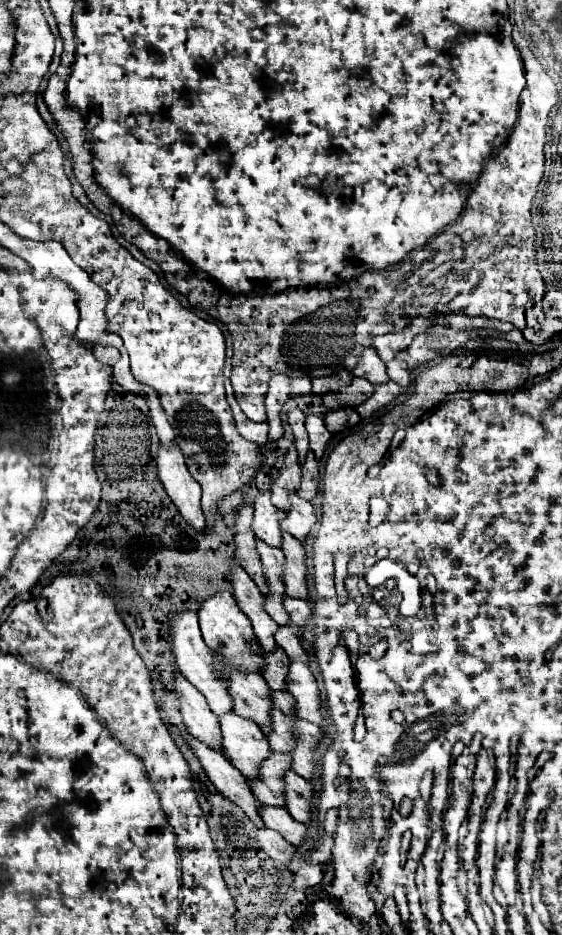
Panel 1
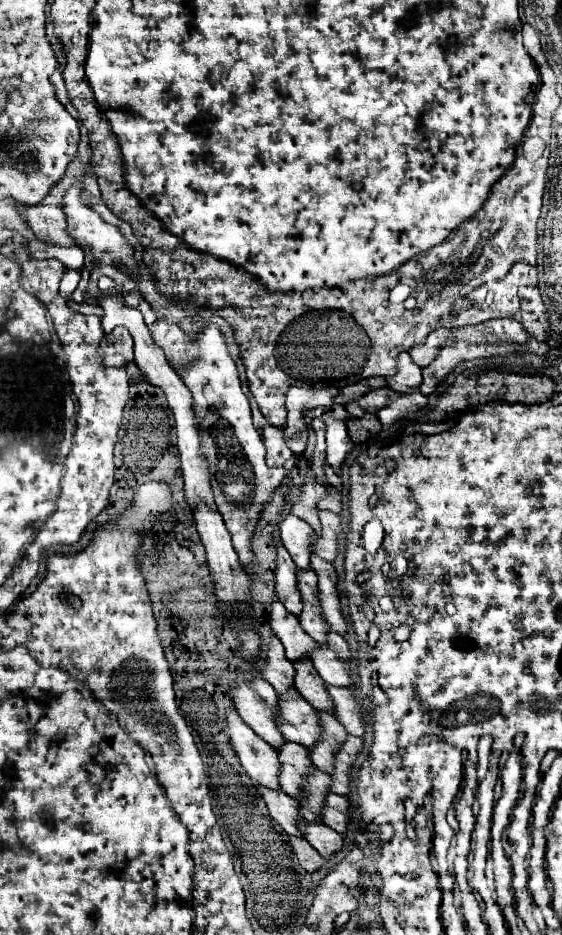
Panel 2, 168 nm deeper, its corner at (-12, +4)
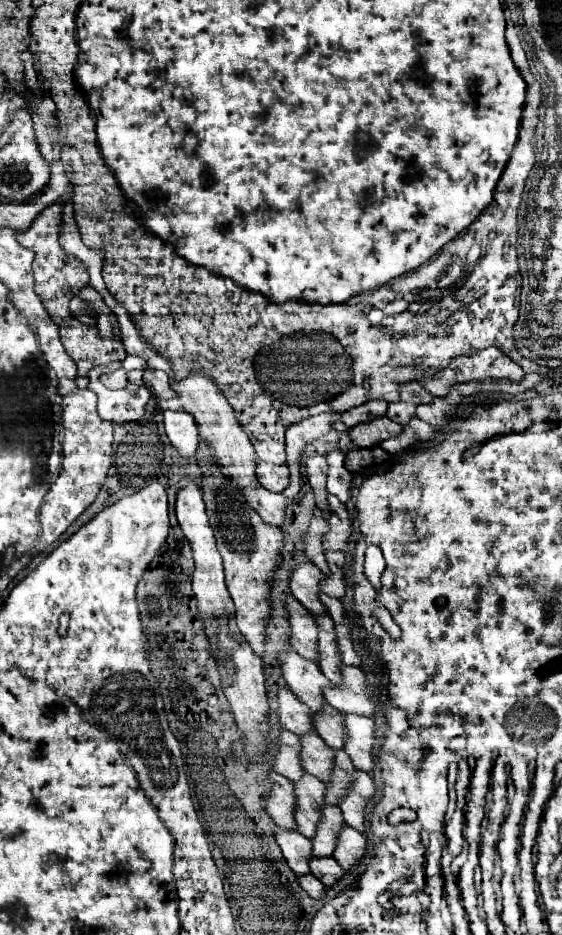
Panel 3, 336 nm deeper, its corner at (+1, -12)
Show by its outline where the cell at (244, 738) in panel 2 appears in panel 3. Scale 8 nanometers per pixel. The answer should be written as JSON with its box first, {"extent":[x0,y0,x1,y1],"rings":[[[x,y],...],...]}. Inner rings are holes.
{"extent":[265,772,297,830],"rings":[[[271,772],[271,794],[265,798],[267,800],[267,812],[275,820],[279,828],[285,830],[297,830],[295,820],[293,820],[293,782],[289,782],[285,776]]]}

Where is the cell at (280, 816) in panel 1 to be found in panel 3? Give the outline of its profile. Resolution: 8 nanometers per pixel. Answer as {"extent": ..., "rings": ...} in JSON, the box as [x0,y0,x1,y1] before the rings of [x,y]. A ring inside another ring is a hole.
{"extent":[309,858,345,888],"rings":[[[313,858],[309,866],[311,866],[311,874],[319,878],[327,888],[331,888],[337,880],[345,876],[345,870],[333,858]]]}

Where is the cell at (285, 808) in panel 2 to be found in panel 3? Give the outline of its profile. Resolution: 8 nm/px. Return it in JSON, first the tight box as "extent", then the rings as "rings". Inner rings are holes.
{"extent":[275,828,313,876],"rings":[[[277,828],[275,832],[275,840],[283,850],[283,856],[289,864],[289,868],[299,874],[305,876],[311,872],[309,868],[309,860],[313,858],[313,848],[311,848],[311,840],[305,838],[303,834],[299,834],[297,830],[283,830]]]}

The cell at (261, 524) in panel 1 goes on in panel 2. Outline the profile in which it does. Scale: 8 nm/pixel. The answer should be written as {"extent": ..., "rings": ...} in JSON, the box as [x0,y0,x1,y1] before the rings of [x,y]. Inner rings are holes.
{"extent":[280,514,314,568],"rings":[[[288,514],[282,518],[280,522],[280,536],[282,542],[286,546],[286,550],[290,552],[292,560],[296,562],[298,568],[308,568],[310,566],[310,540],[314,538],[314,530],[310,528],[310,524],[306,524],[304,520],[300,520],[294,514]]]}

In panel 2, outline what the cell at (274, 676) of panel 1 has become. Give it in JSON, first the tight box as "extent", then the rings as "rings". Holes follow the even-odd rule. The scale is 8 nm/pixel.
{"extent":[294,658,332,712],"rings":[[[310,658],[294,660],[294,688],[302,698],[306,698],[316,710],[328,710],[332,712],[332,702],[328,692],[324,690],[324,680],[318,676],[314,666],[310,664]]]}

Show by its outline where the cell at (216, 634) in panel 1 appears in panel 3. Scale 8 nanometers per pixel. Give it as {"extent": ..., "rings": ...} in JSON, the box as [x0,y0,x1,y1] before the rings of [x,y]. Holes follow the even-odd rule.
{"extent":[277,688,313,736],"rings":[[[281,688],[277,694],[277,702],[279,702],[277,716],[283,728],[287,728],[297,736],[305,736],[305,732],[313,732],[313,724],[309,724],[311,710],[307,704],[297,700],[293,692],[289,692],[287,688]]]}

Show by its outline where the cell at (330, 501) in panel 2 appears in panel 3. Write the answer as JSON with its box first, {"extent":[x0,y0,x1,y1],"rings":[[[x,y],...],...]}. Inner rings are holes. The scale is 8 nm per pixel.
{"extent":[323,496,351,552],"rings":[[[329,496],[329,506],[331,506],[331,520],[329,520],[329,532],[323,536],[323,548],[345,552],[351,536],[349,512],[335,496]]]}

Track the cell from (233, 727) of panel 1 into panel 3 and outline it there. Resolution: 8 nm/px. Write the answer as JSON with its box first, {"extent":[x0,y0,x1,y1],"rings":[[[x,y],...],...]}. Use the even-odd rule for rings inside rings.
{"extent":[295,774,325,840],"rings":[[[305,774],[303,780],[295,784],[295,792],[297,792],[295,808],[297,828],[303,836],[313,840],[317,820],[321,820],[321,804],[325,804],[325,784],[319,782],[315,776]]]}

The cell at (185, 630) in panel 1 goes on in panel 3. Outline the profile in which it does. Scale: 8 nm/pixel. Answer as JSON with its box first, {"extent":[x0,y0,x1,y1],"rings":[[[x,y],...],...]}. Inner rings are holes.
{"extent":[273,730,305,782],"rings":[[[285,730],[279,738],[279,750],[275,752],[273,770],[289,778],[291,782],[301,780],[301,772],[305,772],[301,768],[301,740],[289,730]]]}

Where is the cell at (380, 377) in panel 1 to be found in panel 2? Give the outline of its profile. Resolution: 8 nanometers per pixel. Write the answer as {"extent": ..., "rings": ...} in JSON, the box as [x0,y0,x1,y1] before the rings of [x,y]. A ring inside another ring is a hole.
{"extent":[386,352,422,392],"rings":[[[408,352],[398,354],[398,368],[396,376],[386,378],[388,386],[396,392],[408,392],[410,388],[418,388],[422,384],[422,368],[416,366]]]}

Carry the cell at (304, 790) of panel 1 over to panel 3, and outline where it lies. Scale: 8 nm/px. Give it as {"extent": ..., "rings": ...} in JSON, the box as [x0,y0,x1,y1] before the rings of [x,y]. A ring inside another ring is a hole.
{"extent":[333,826,367,870],"rings":[[[345,826],[337,838],[337,848],[333,858],[345,868],[345,870],[353,870],[365,856],[367,850],[367,838],[365,834],[353,830],[351,826]]]}

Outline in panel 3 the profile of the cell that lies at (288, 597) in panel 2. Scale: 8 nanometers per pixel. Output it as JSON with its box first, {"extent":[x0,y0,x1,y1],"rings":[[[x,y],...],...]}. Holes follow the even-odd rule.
{"extent":[287,598,317,662],"rings":[[[297,598],[287,600],[287,610],[293,630],[291,648],[299,656],[317,662],[317,622],[313,620],[313,614]]]}

